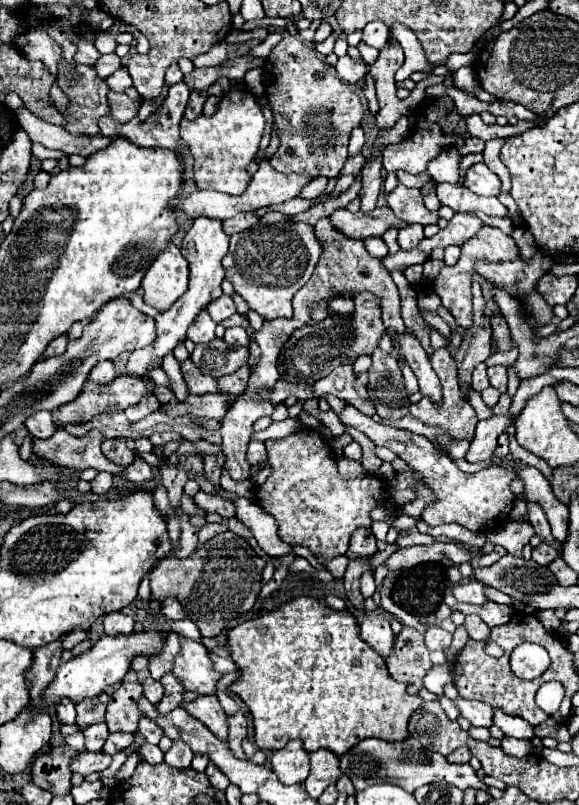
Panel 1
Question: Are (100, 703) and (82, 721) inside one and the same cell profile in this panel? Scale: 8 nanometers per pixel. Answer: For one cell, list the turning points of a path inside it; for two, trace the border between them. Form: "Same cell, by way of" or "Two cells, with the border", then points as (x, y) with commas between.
Same cell, by way of (93, 713)

